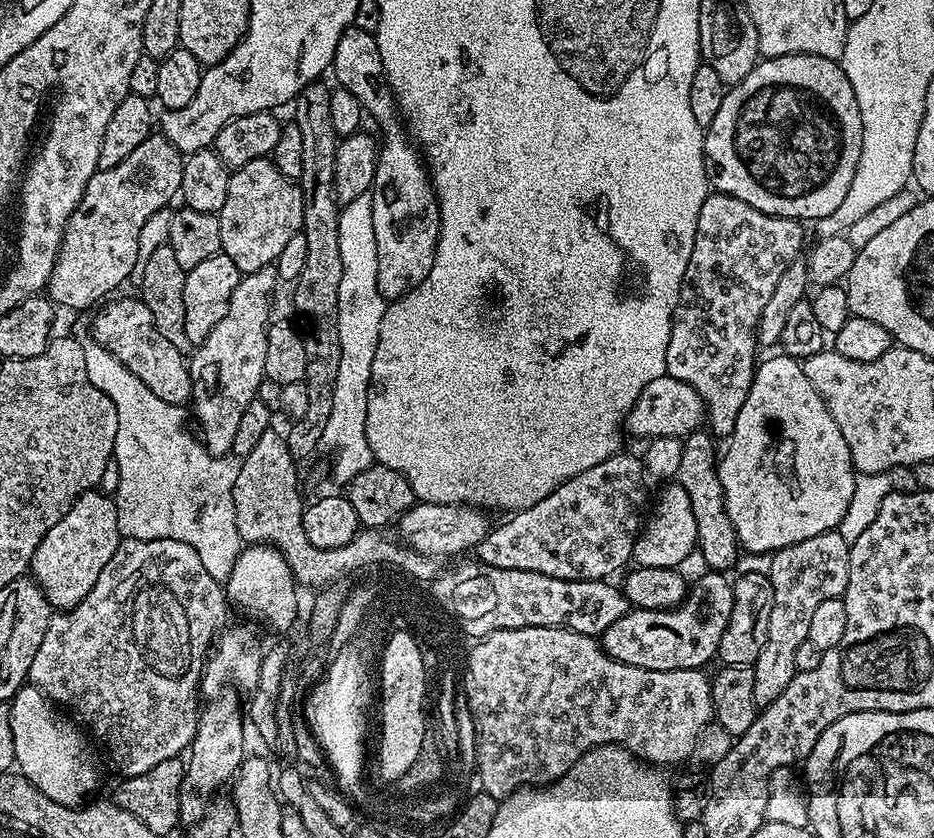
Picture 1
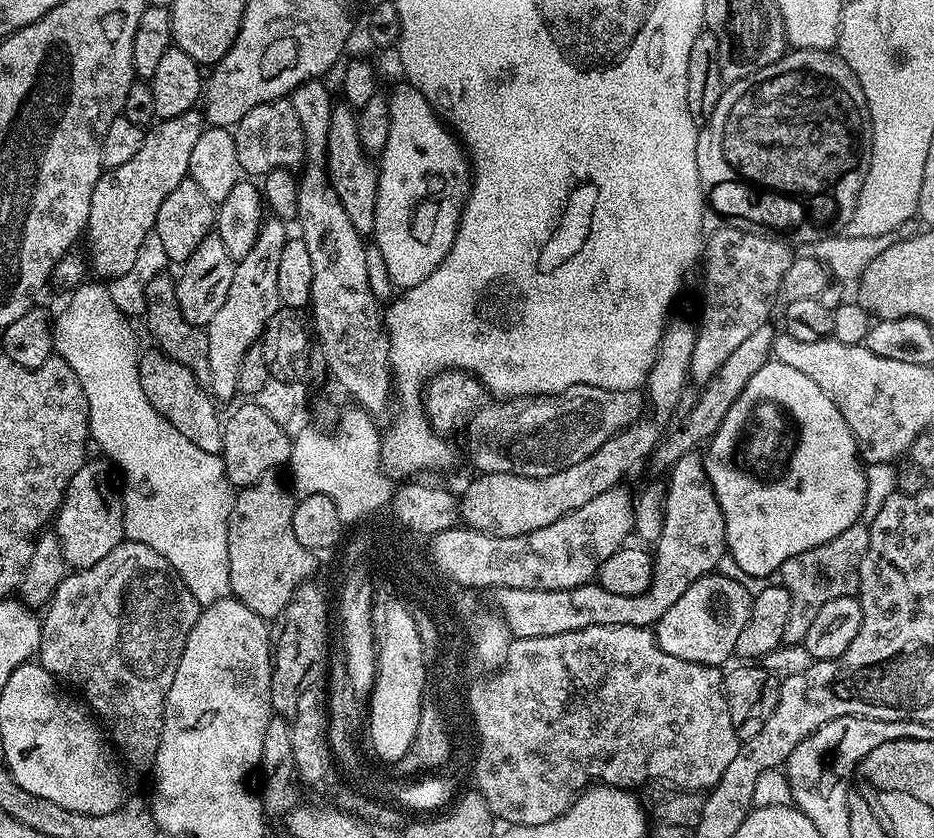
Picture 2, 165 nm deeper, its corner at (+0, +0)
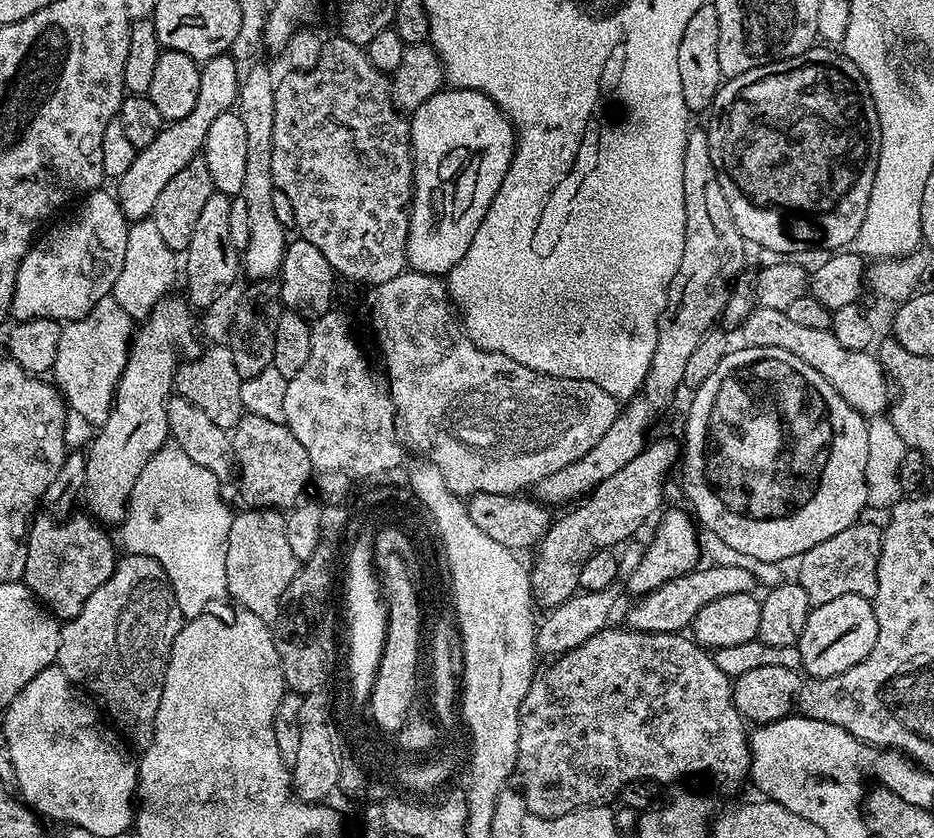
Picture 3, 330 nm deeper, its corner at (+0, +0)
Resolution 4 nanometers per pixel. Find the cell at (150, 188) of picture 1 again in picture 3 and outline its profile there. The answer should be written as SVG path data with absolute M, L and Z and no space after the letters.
M231 55L215 56L203 61L198 82L198 102L194 102L194 110L190 110L186 118L165 123L158 138L154 138L150 146L139 149L130 170L118 178L117 184L120 185L114 188L114 195L120 201L120 209L128 221L149 219L154 202L158 202L158 194L162 194L166 182L170 182L178 170L184 169L203 153L210 122L214 122L218 114L233 111L241 79L241 69Z

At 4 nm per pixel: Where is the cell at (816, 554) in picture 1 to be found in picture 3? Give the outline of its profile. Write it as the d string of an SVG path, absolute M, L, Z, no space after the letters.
M864 523L851 524L846 530L834 534L834 538L826 538L826 542L810 546L810 550L806 550L798 558L800 569L797 570L794 580L802 586L802 590L806 590L812 605L842 598L842 594L875 597L878 590L878 558L884 534L879 523Z

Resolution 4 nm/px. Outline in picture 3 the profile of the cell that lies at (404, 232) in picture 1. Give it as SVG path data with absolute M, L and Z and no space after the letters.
M451 86L426 98L426 102L422 102L422 106L413 110L410 113L408 129L412 139L412 207L408 214L408 268L414 272L444 278L455 264L462 262L462 254L466 254L466 250L470 250L470 242L474 242L474 234L478 230L482 218L486 218L486 210L490 210L490 202L494 202L494 194L498 194L498 190L502 186L502 178L506 178L506 172L510 170L512 156L516 153L516 129L508 121L506 113L486 94L482 94L478 90Z

